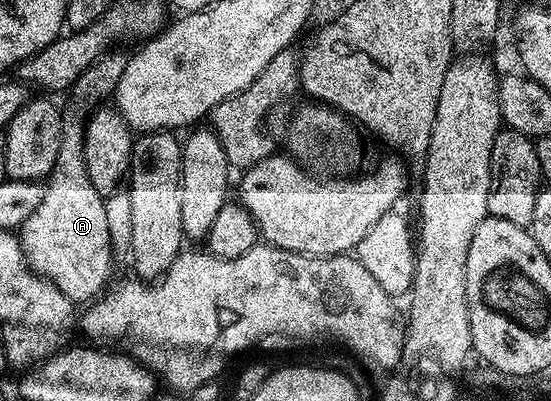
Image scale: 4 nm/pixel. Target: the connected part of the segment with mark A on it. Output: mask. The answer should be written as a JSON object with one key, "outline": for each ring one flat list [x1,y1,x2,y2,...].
{"outline":[[114,47,108,53,100,53,75,79,70,99,61,109,61,146,55,159,55,167,49,172,47,185,53,188,53,194,45,191,42,202,31,215,27,216,19,228,21,246,29,266,45,277,67,299,75,303,92,302,102,296,109,272,115,266,113,248,109,242,107,231,107,207,102,190,91,183,85,166,85,122,89,114,102,103,114,96,119,79,123,79,123,71,129,63,129,57,120,53,120,48]]}

